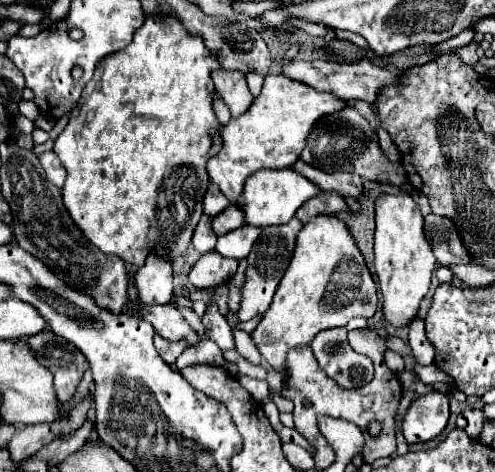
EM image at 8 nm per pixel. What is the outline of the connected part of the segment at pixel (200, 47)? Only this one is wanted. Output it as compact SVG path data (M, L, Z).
M147 16L127 48L97 64L93 80L85 86L65 130L55 140L53 152L67 170L61 198L69 216L105 256L117 256L133 264L133 270L141 268L153 250L169 262L181 256L203 216L203 196L209 186L205 164L221 150L217 132L221 122L211 106L209 72L215 68L219 68L219 60L205 48L199 34L189 34L173 16Z

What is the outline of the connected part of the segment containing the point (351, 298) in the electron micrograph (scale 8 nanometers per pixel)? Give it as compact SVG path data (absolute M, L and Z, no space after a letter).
M321 214L301 228L289 268L277 286L269 310L251 336L261 356L285 374L285 354L289 348L309 344L325 328L347 326L355 316L371 318L375 310L377 284L349 226L335 214Z

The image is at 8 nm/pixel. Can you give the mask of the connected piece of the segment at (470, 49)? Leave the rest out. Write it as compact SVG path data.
M473 40L471 44L467 44L467 46L463 46L463 48L457 48L457 50L453 50L453 54L457 54L465 64L469 64L469 66L475 66L475 64L479 64L479 56L477 56L477 48L479 48L479 44Z

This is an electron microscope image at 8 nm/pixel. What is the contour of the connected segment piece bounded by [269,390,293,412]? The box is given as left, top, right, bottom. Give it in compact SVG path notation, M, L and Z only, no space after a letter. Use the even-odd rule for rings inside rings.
M269 390L269 398L271 398L271 402L275 402L275 406L279 408L279 412L293 412L293 404L285 396L275 394L273 390Z

